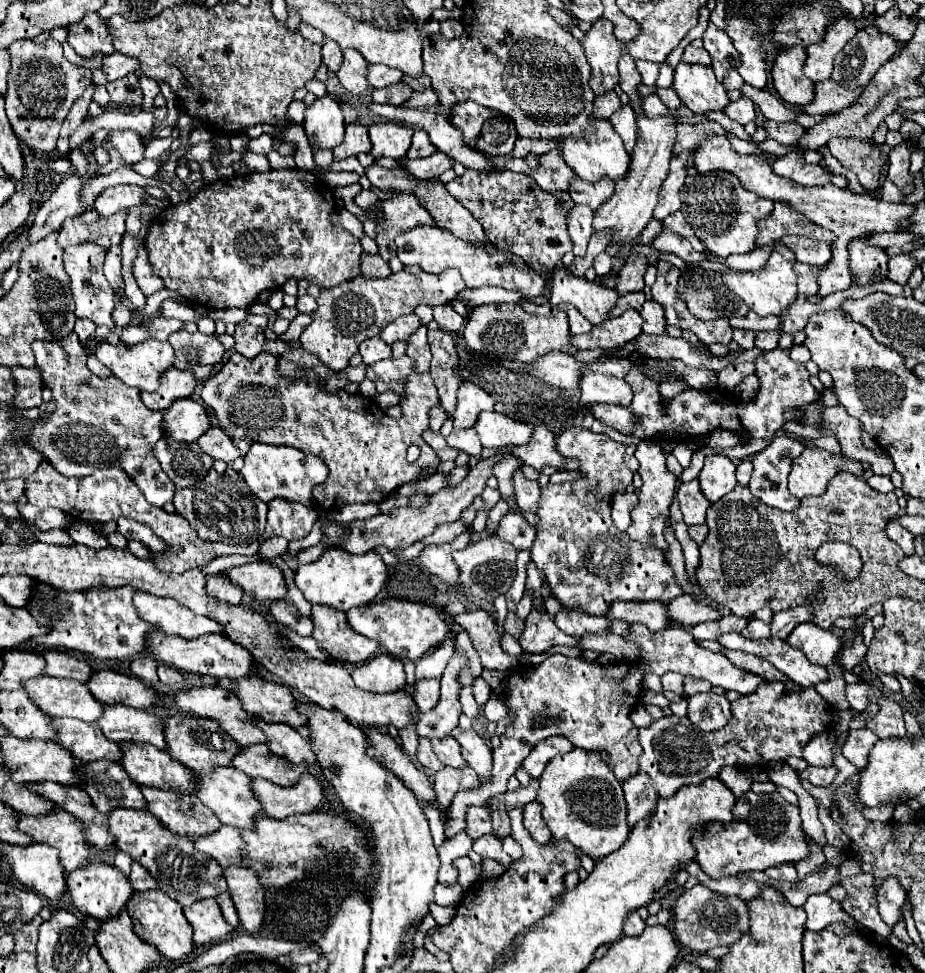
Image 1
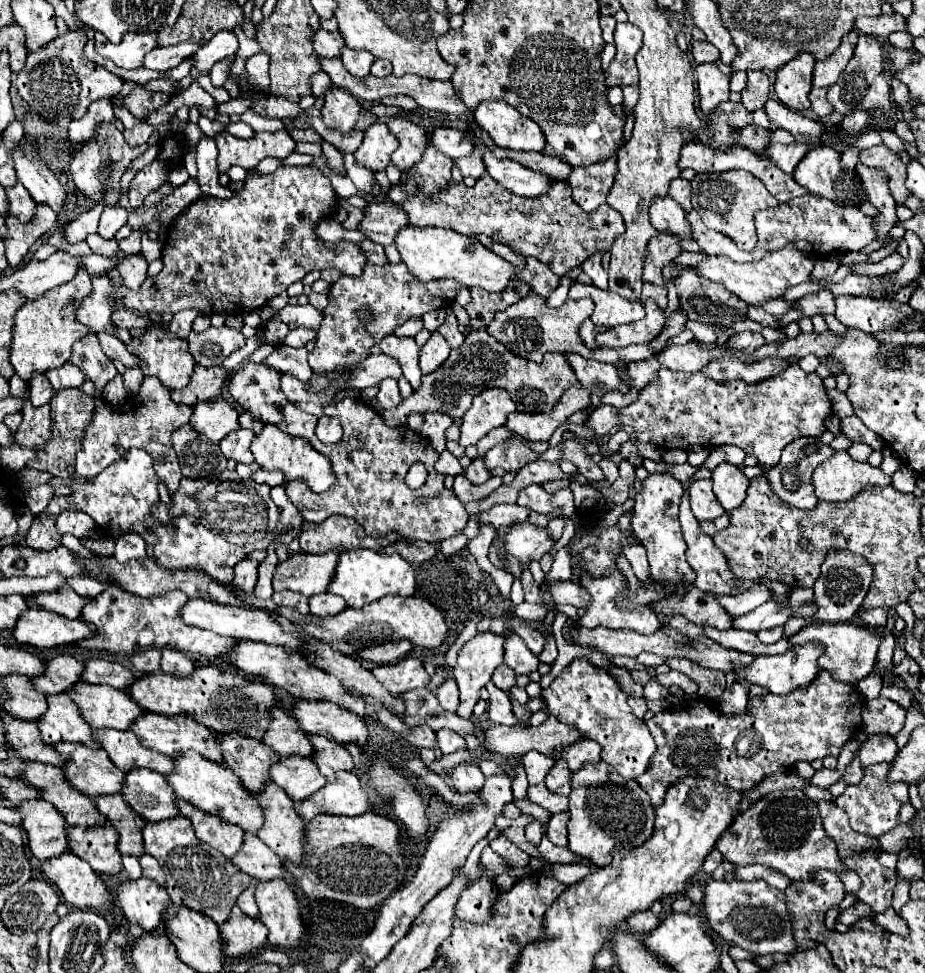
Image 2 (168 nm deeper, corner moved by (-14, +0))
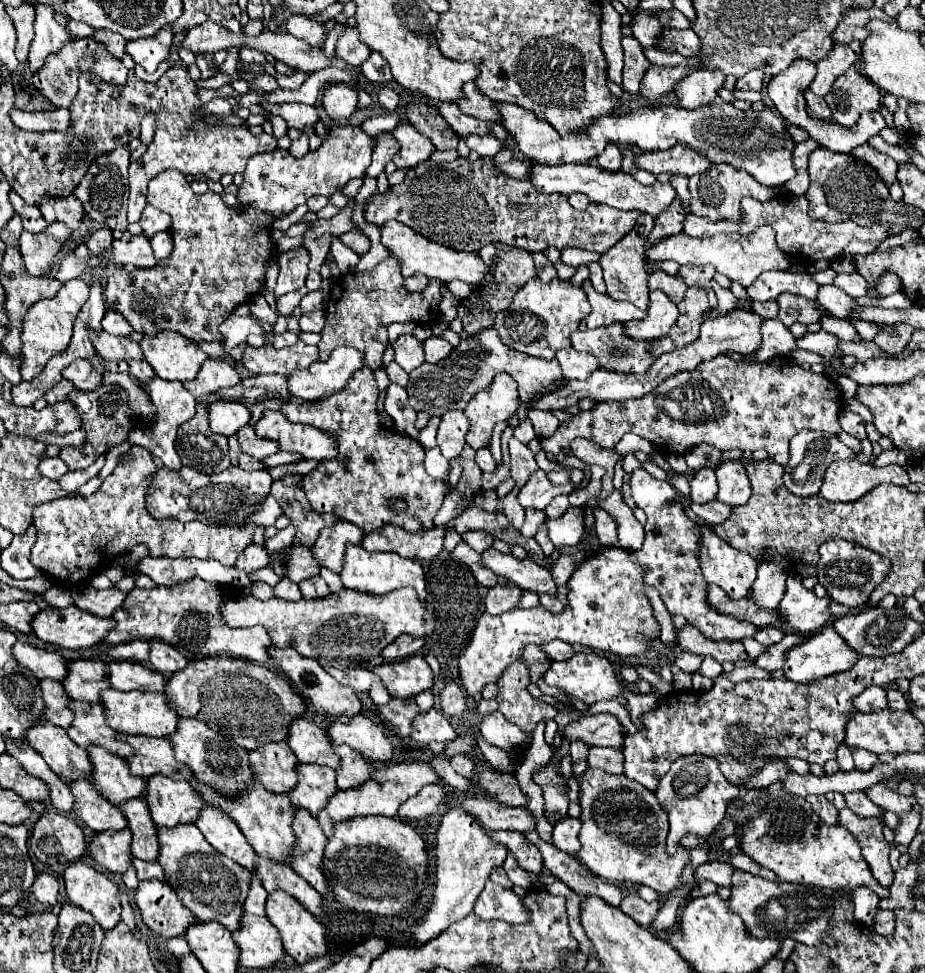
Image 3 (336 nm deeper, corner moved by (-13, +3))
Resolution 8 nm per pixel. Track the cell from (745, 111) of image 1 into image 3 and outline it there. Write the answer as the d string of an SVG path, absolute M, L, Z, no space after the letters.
M749 71L741 79L737 79L735 89L751 89L751 91L761 91L763 89L763 71Z

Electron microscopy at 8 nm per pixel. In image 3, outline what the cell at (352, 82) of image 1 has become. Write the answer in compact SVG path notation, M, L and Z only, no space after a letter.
M347 27L337 41L337 55L349 65L361 67L369 57L369 47L357 39L357 31L353 31L353 27Z

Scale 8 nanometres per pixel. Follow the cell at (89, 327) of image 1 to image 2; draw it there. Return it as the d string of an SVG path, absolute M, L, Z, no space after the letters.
M102 332L102 334L98 334L98 338L100 338L100 344L102 344L102 350L104 350L112 360L120 360L126 368L138 368L138 366L140 366L138 356L130 354L130 352L126 350L126 346L124 346L116 336Z

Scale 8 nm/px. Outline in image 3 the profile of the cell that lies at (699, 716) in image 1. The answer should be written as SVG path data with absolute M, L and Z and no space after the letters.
M793 633L785 635L785 637L781 639L781 643L769 647L767 653L763 653L763 655L755 661L755 665L757 665L759 669L765 669L765 671L781 669L781 655L785 655L785 651L787 651L789 647L793 647L793 643L797 643L797 639L803 639L803 637L801 637L801 635L793 635Z

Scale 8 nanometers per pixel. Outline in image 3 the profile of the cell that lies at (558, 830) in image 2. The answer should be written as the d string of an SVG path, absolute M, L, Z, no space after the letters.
M567 815L563 821L553 825L553 835L551 835L553 845L567 855L577 855L579 829L581 829L581 821L577 817Z

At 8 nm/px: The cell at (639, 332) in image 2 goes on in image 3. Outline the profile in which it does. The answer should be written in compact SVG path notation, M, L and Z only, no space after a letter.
M651 291L645 319L623 323L623 331L633 339L645 339L645 341L659 339L669 333L671 325L677 321L677 315L679 315L677 305L671 303L665 293Z

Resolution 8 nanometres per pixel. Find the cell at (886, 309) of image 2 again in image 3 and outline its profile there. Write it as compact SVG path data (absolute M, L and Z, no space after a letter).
M825 285L825 287L821 287L817 301L825 307L825 311L827 311L829 315L839 317L839 319L851 317L853 311L857 309L855 297L847 295L847 293L841 291L837 285Z

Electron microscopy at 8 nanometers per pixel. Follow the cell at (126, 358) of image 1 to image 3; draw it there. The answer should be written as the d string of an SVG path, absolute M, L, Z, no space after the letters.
M175 331L145 335L141 349L155 375L165 381L193 381L207 359L207 355L197 349L191 339L185 339Z

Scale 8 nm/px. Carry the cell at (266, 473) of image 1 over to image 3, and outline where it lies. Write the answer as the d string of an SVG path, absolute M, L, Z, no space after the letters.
M265 411L255 425L255 433L257 437L275 441L279 451L297 453L303 459L327 461L337 457L337 445L331 435L309 425L293 425L281 411Z

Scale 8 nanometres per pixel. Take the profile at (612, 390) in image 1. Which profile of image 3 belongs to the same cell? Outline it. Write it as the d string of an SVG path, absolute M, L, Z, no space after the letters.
M573 347L557 351L557 361L565 373L565 379L587 379L591 371L599 369L599 359L595 355L579 353Z

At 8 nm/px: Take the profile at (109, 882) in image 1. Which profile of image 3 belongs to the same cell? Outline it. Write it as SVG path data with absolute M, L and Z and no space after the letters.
M141 881L135 889L135 905L143 923L163 937L181 937L185 927L197 921L181 907L181 901L165 881Z

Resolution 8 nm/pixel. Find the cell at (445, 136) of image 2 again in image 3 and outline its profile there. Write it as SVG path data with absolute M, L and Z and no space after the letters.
M465 135L465 137L461 137L465 143L467 143L467 147L471 149L471 151L477 151L481 157L493 157L497 151L501 151L503 147L501 147L501 143L497 143L497 139L493 139L491 135L487 135L487 137L479 137L479 135Z

